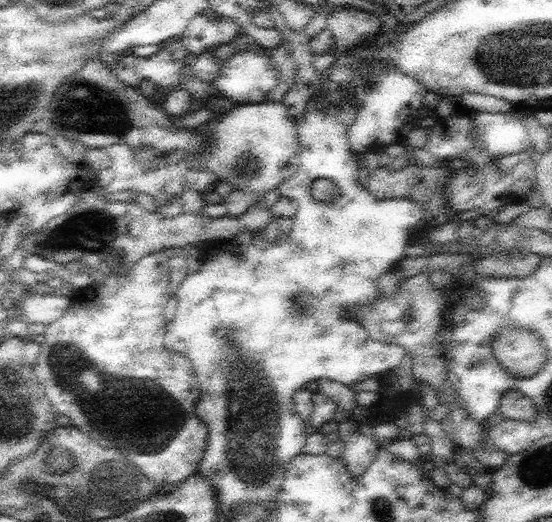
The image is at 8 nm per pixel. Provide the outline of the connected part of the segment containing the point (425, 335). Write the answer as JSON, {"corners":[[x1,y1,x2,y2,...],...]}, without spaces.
{"corners":[[427,270,412,278,404,278,399,290,391,295,380,293,377,299,369,305,355,304,349,308,350,319,357,320,368,330,370,338,374,342,395,342,404,346,408,353,412,354,413,376,417,382,427,382,434,390,437,390,438,396,442,397,443,382,447,378,447,362,444,356,444,341,441,333,444,328,444,310,446,304,442,298,440,287,434,285,432,274]]}

